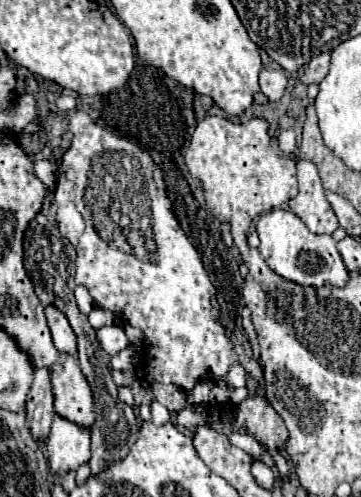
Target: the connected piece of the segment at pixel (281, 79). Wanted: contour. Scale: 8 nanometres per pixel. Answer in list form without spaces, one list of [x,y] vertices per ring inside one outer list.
[[[262,70],[260,72],[260,90],[272,102],[278,102],[284,96],[286,86],[288,86],[288,76],[284,70]]]

